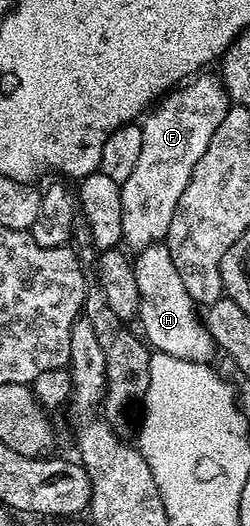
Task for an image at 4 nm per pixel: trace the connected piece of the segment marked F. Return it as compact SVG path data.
M210 74L195 75L185 86L171 91L141 121L144 147L140 150L140 159L136 161L136 170L132 170L132 175L121 185L122 209L124 210L122 239L127 245L130 243L134 250L141 250L150 244L165 241L168 226L172 226L172 214L176 214L176 206L192 178L192 170L196 170L196 162L204 158L204 150L208 150L208 142L212 142L216 128L220 126L220 122L224 122L232 106L230 93L222 85L221 79L217 75L206 75Z

